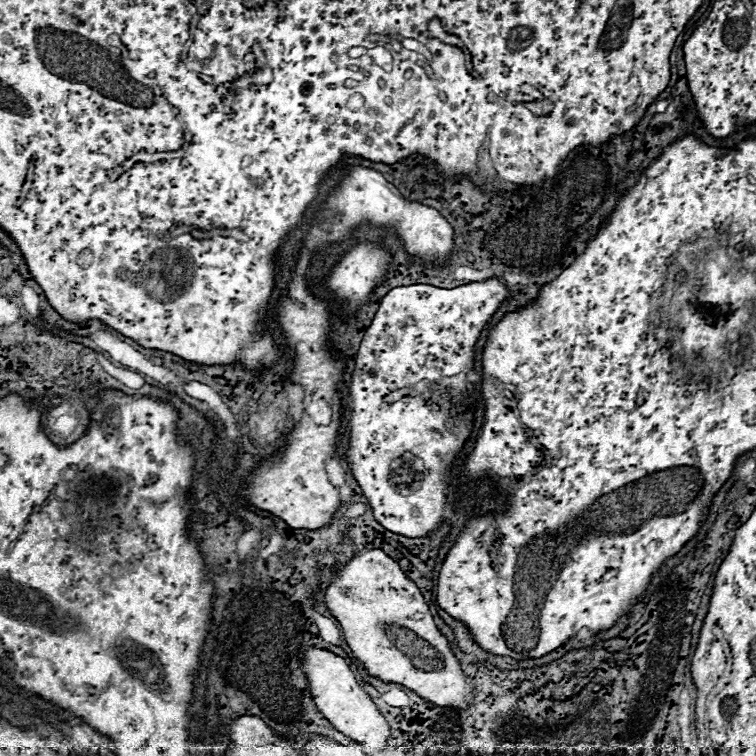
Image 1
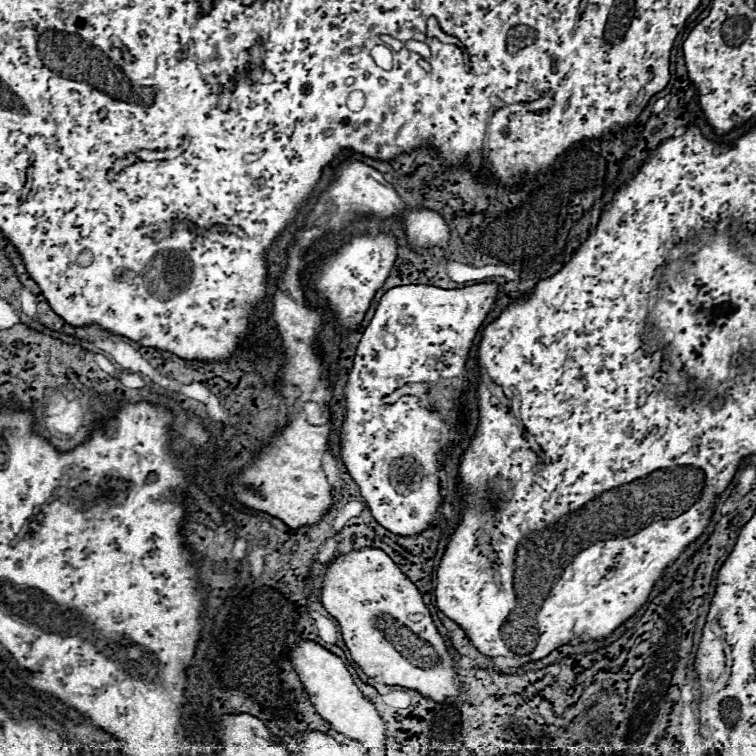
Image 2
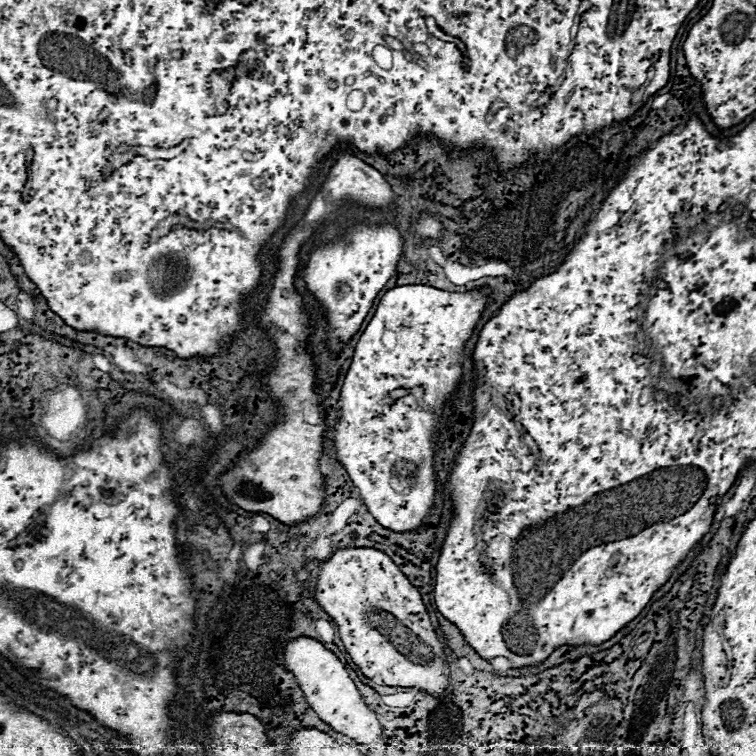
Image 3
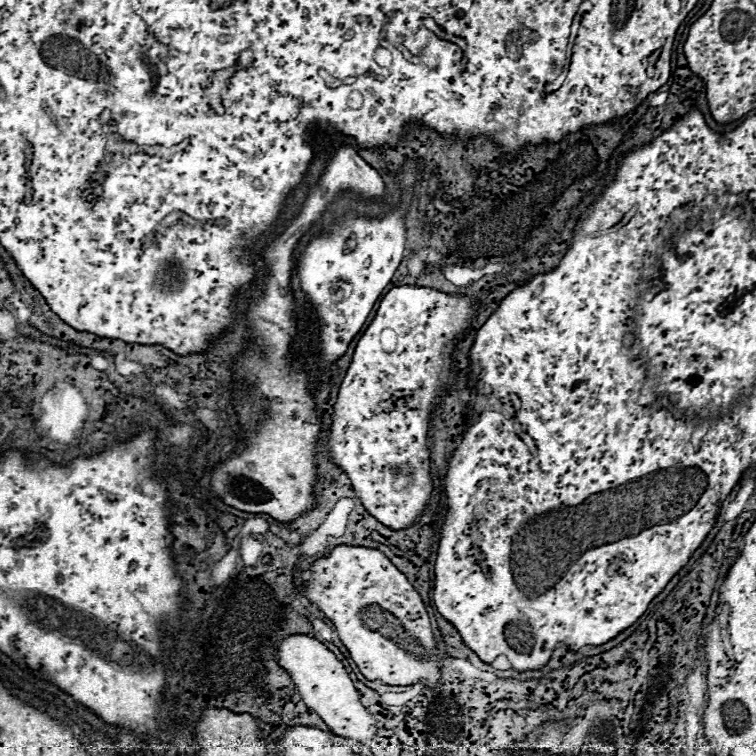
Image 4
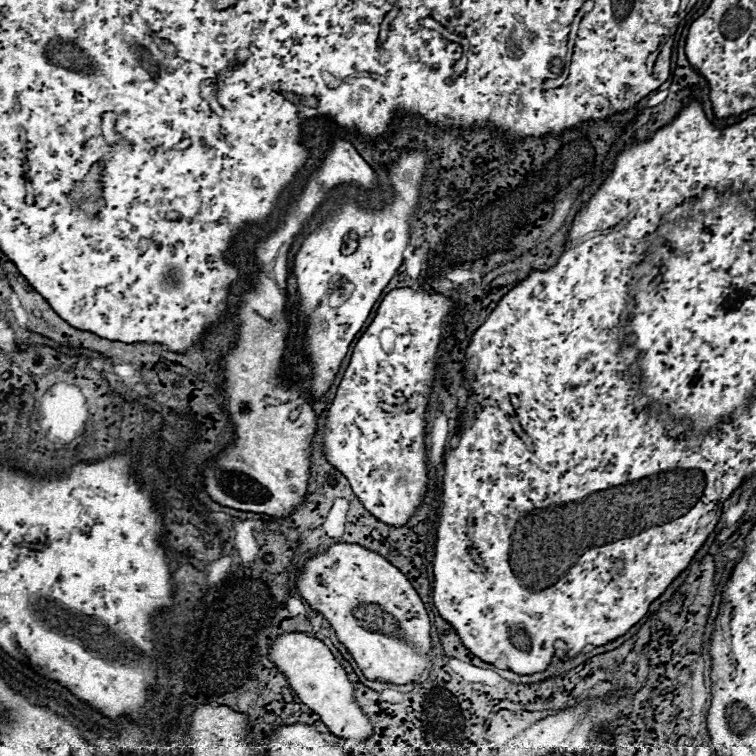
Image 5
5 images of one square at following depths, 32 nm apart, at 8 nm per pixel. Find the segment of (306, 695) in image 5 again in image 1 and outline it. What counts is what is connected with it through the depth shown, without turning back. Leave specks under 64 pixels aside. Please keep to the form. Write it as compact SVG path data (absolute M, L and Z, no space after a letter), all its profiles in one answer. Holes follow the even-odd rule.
M308 648L306 656L302 658L302 668L308 678L312 698L322 712L322 716L344 736L348 736L352 742L360 746L374 746L382 748L390 740L390 726L386 718L380 714L378 706L372 702L372 698L364 692L364 688L354 678L354 672L346 664L344 658L320 650L320 648Z

